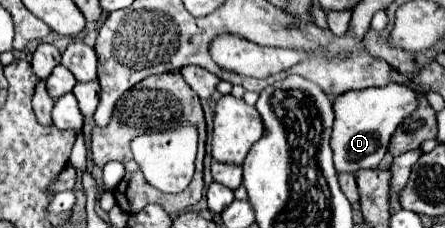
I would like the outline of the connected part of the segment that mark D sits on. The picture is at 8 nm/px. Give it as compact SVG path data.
M388 83L384 87L370 87L362 91L350 91L334 97L334 131L330 147L334 151L334 165L338 173L356 173L358 169L374 169L388 151L390 139L404 117L412 115L418 107L418 93L406 85Z

